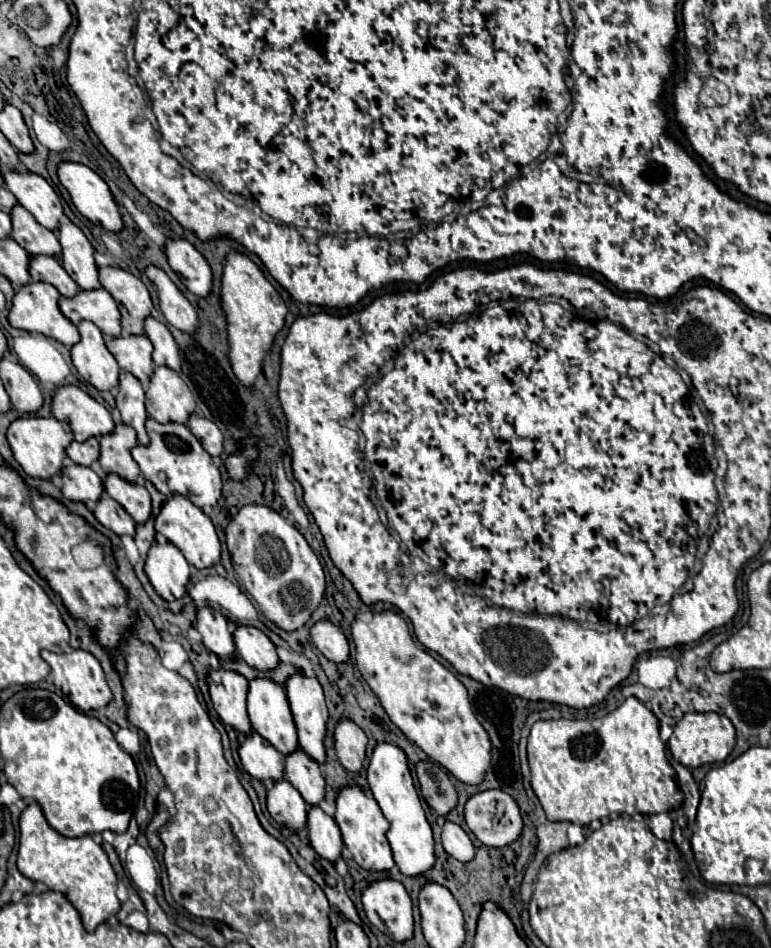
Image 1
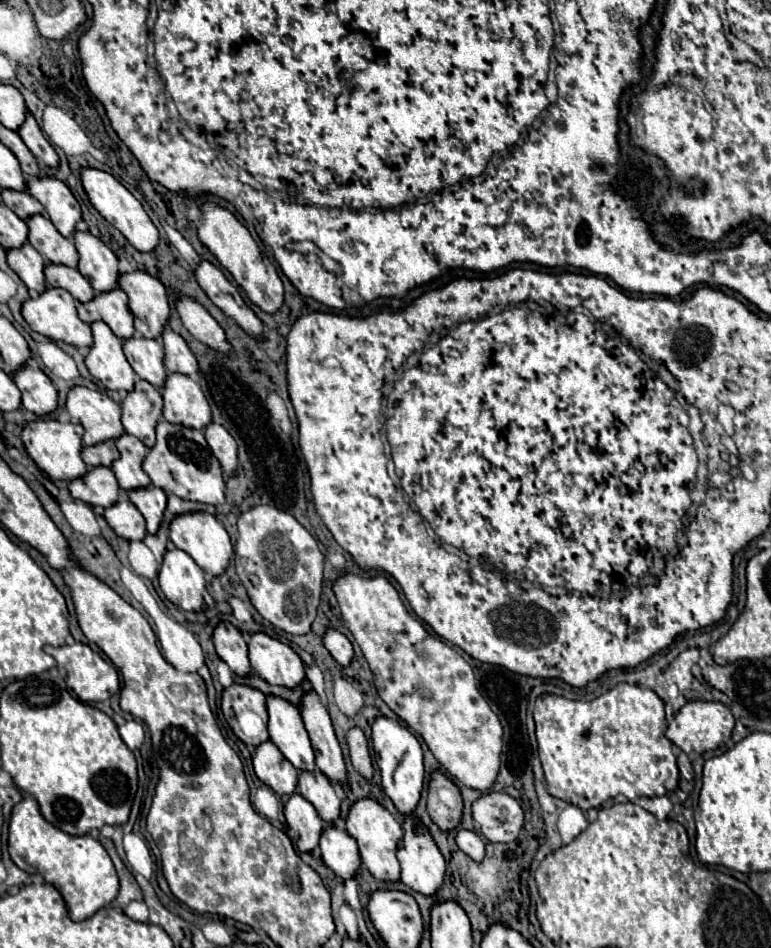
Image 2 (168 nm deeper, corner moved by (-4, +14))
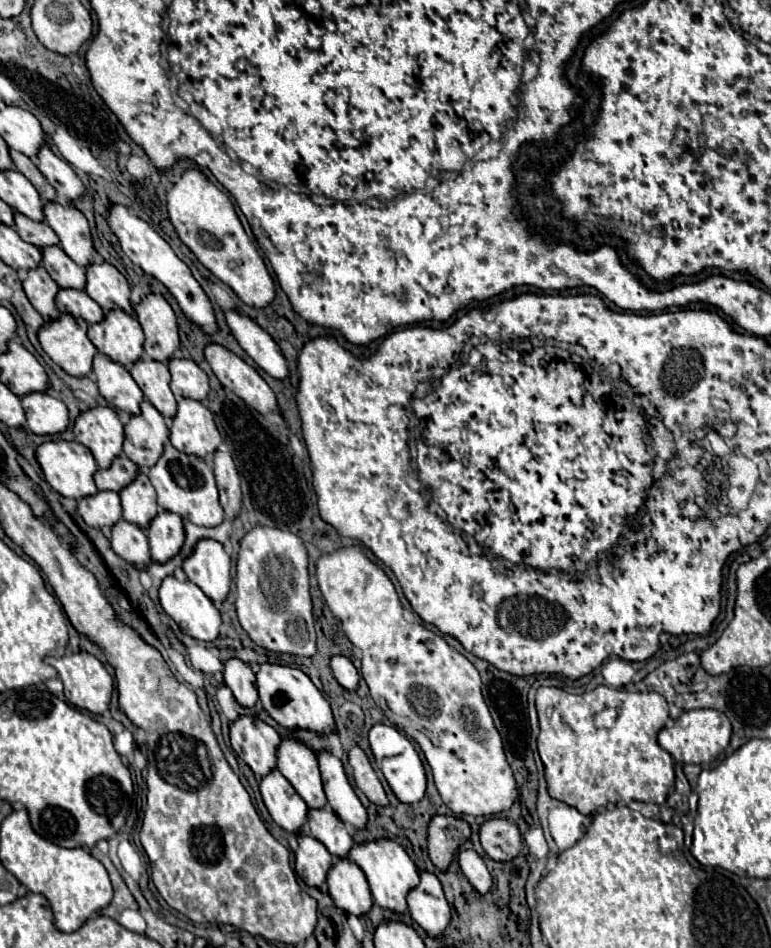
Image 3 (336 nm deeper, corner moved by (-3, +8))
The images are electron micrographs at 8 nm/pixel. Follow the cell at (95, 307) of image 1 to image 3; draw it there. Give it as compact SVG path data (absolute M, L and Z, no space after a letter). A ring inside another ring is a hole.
M111 309L103 321L89 327L91 343L109 359L129 367L143 355L143 329L133 313Z

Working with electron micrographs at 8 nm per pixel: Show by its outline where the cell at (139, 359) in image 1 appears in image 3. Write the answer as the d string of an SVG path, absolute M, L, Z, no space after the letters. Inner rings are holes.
M139 359L129 367L129 373L143 391L145 399L151 401L161 415L175 415L175 397L169 389L169 371L165 363L155 359Z

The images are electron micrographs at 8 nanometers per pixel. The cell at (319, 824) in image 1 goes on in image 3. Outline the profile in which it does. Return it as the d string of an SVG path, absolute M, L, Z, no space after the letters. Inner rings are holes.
M347 857L335 859L335 863L327 871L327 885L335 905L345 913L353 913L357 917L369 913L371 891L361 867L355 861Z

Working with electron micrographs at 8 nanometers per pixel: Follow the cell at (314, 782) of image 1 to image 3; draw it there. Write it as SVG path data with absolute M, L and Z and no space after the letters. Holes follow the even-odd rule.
M331 807L309 809L307 827L309 827L309 833L315 835L315 839L319 839L335 859L345 857L353 847L353 839L347 831L347 825L339 819L339 815L335 815Z

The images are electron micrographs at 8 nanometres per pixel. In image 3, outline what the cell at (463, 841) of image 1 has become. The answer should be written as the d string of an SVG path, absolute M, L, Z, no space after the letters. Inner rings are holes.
M465 849L459 853L459 865L461 871L465 873L465 877L471 881L471 885L479 891L479 893L487 893L491 889L491 875L485 867L485 861L481 859L481 855L473 849Z

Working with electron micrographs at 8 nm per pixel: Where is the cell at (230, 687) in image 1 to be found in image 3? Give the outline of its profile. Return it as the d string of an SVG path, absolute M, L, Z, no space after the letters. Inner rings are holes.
M239 715L229 725L233 751L257 773L267 775L275 769L275 747L279 733L257 715Z

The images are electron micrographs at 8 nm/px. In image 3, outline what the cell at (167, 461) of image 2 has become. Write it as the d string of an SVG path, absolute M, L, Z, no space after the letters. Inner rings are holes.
M165 443L163 455L159 461L149 469L149 481L157 491L157 505L161 509L173 511L181 515L183 519L189 519L195 525L215 527L223 521L225 511L219 503L219 491L215 483L215 475L211 465L197 455L187 455L183 451L177 451L171 443Z

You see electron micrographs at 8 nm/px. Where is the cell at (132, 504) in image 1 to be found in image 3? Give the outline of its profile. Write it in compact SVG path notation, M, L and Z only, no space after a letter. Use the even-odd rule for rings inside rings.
M159 511L147 525L147 537L151 547L151 559L165 563L183 545L183 519L171 511Z

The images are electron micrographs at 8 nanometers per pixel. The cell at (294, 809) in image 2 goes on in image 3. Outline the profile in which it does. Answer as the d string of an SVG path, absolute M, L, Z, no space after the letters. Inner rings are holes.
M311 833L297 835L297 849L295 849L295 871L307 883L321 887L329 867L333 865L333 855L315 839Z

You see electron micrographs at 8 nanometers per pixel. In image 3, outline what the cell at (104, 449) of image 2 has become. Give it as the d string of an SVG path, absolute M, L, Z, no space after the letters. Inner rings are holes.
M121 453L119 457L113 459L109 469L99 469L95 473L95 485L99 489L113 489L113 491L121 491L127 483L131 483L131 479L135 479L139 467L135 463L131 463L131 459L127 459L125 453Z

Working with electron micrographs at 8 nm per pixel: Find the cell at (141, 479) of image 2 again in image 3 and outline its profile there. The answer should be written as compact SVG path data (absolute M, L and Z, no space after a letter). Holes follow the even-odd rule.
M139 471L137 477L119 491L119 497L123 507L123 519L143 529L159 513L159 505L155 501L155 489L151 487L151 481L143 471Z

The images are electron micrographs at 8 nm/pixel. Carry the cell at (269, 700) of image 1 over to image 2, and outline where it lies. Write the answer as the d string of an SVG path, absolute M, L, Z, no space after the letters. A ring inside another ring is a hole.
M274 695L266 697L266 705L270 713L270 741L298 771L314 771L314 751L310 747L310 739L304 729L300 711L288 701Z

